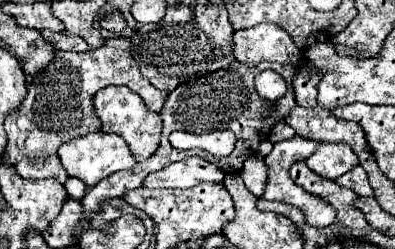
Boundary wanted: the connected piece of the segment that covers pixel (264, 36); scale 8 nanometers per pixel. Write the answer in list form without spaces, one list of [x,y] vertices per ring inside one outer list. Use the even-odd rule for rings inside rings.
[[[271,23],[235,31],[231,39],[231,53],[237,61],[249,65],[257,65],[261,61],[275,61],[287,65],[297,63],[303,57],[303,51],[295,47],[285,29],[279,29]]]

